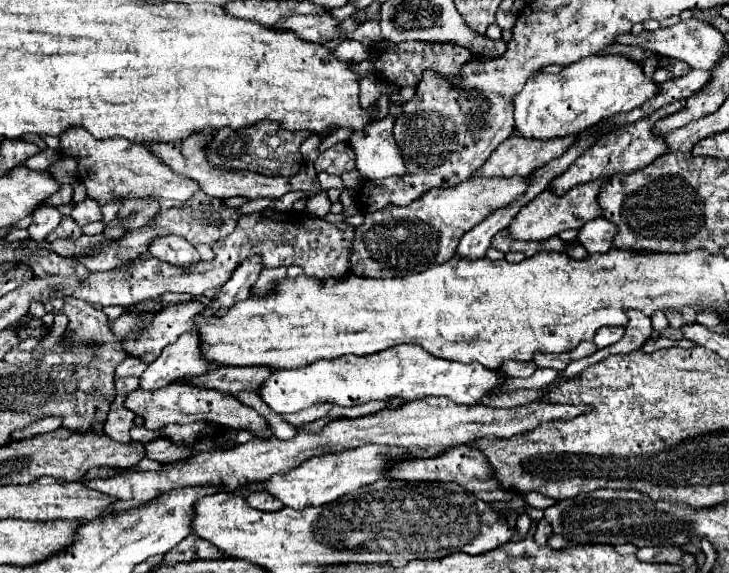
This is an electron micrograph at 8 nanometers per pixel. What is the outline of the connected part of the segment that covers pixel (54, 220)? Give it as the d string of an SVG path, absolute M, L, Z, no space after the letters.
M40 206L34 210L34 220L28 226L30 238L36 242L44 242L48 234L52 234L62 220L62 214L54 206Z

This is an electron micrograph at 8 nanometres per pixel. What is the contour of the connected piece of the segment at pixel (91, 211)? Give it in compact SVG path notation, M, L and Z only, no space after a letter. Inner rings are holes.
M86 198L86 200L80 202L80 204L74 204L70 216L72 216L72 220L74 220L78 226L86 226L88 222L102 220L100 206L96 204L96 200L90 200L90 198Z

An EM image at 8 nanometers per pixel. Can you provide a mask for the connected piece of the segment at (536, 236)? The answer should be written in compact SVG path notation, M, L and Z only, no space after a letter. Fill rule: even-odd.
M600 178L600 180L586 182L586 184L578 184L562 196L558 196L550 190L540 192L540 196L536 196L532 202L528 202L518 212L518 216L512 220L512 224L508 226L510 236L516 238L516 240L548 240L550 236L556 236L564 230L582 228L588 220L594 220L594 218L602 216L602 208L598 204L598 194L600 194L600 188L606 180L608 178Z

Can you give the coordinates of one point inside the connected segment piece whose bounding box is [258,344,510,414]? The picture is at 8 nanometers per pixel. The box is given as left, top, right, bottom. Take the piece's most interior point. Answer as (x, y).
(407, 371)

